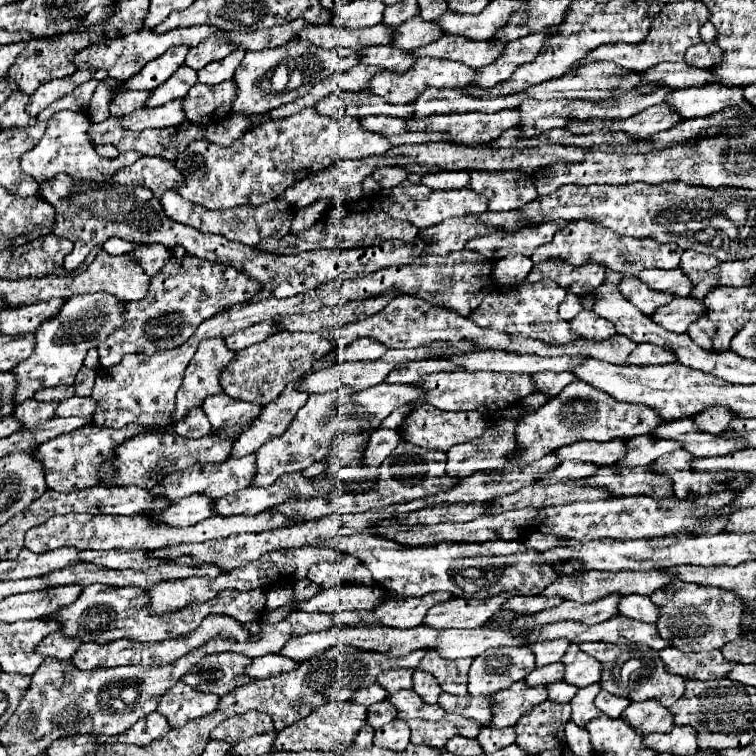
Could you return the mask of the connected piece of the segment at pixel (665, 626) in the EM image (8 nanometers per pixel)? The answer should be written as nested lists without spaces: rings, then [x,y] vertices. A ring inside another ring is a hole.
[[[672,581],[672,585],[664,585],[664,589],[652,593],[650,599],[660,609],[656,621],[660,637],[668,639],[670,645],[680,651],[700,653],[720,649],[742,635],[740,615],[744,611],[744,605],[732,591]]]

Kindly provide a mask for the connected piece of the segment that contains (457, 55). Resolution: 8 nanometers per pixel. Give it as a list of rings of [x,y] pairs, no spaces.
[[[444,35],[440,41],[428,43],[420,49],[412,51],[412,57],[440,57],[440,59],[452,59],[458,63],[464,63],[472,69],[480,69],[492,61],[504,51],[504,45],[492,41],[468,41],[466,37],[456,35]]]

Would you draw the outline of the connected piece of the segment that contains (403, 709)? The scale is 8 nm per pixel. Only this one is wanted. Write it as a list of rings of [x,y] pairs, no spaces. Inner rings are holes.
[[[414,689],[410,691],[400,691],[400,693],[390,693],[386,697],[398,711],[398,719],[428,719],[428,721],[438,721],[444,717],[444,709],[440,705],[428,705],[422,701],[420,695],[416,695]]]

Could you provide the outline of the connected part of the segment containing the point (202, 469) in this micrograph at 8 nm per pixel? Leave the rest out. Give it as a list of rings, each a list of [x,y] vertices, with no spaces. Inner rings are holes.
[[[246,455],[242,459],[228,459],[224,461],[222,465],[210,465],[210,463],[196,463],[184,471],[176,471],[172,475],[166,475],[164,481],[160,481],[160,485],[156,485],[156,489],[152,489],[150,493],[154,497],[164,497],[168,499],[172,505],[176,501],[180,501],[182,497],[188,497],[192,493],[200,493],[200,495],[206,495],[210,499],[220,499],[224,495],[230,495],[238,489],[244,489],[250,485],[252,477],[256,473],[256,459],[254,455]]]

